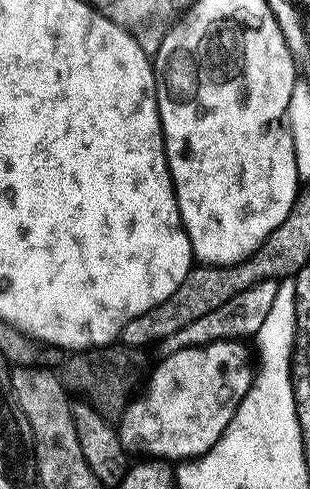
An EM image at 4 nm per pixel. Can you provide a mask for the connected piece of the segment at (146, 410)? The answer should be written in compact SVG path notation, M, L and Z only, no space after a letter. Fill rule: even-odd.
M220 339L204 347L187 347L181 351L167 352L163 356L165 359L157 367L155 364L147 376L148 391L141 390L119 412L118 430L125 452L137 451L140 457L163 457L168 461L188 461L206 454L224 436L226 425L230 425L242 397L246 397L252 387L254 355L252 351L252 355L248 352L248 346L244 341Z

